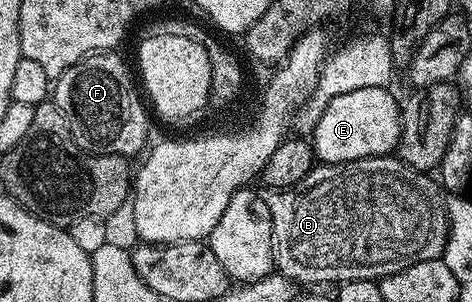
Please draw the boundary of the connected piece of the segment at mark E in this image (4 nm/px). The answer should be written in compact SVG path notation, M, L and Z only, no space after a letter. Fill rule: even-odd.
M370 85L342 90L316 116L312 124L313 154L322 164L346 163L368 155L387 155L397 150L401 136L399 99L385 87Z

